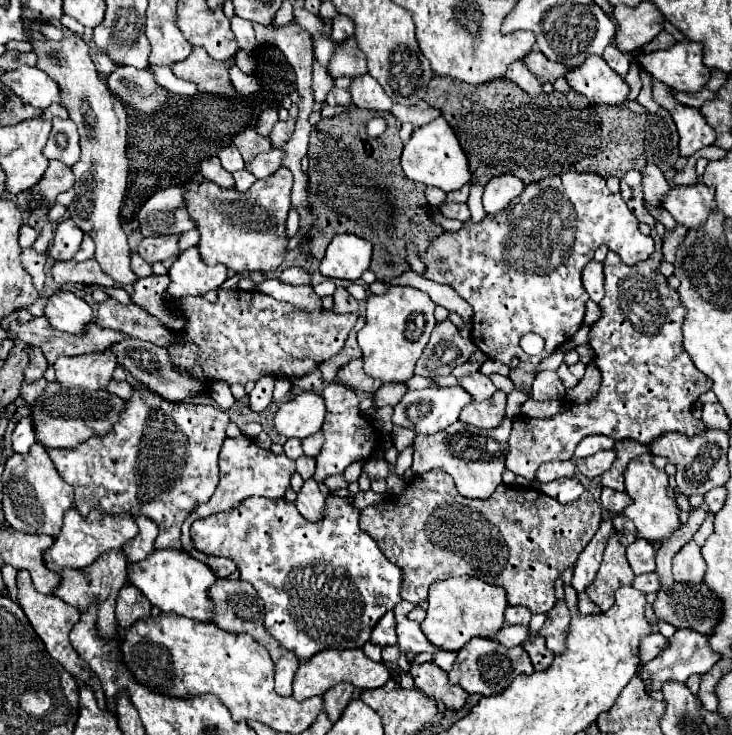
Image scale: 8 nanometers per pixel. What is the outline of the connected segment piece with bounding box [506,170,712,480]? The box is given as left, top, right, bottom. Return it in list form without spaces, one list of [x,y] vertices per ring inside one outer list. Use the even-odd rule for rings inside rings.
[[[630,170],[620,180],[620,194],[628,208],[652,226],[650,236],[656,242],[656,250],[650,258],[634,266],[622,264],[613,251],[609,251],[604,260],[606,296],[600,302],[602,318],[590,330],[590,348],[594,350],[594,362],[602,374],[598,396],[586,404],[568,404],[566,410],[562,408],[554,418],[514,418],[506,468],[526,480],[534,480],[538,466],[544,462],[570,460],[580,440],[592,434],[604,434],[612,440],[632,438],[648,444],[666,432],[680,432],[686,436],[706,432],[706,424],[692,416],[692,406],[700,394],[712,390],[712,382],[694,366],[682,346],[686,308],[678,302],[678,292],[668,286],[658,270],[664,260],[662,240],[654,230],[656,220],[644,206],[642,174]]]

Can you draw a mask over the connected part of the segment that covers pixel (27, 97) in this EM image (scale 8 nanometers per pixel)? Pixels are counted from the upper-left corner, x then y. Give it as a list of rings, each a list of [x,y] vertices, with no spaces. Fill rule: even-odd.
[[[20,66],[2,74],[2,84],[10,86],[26,104],[46,110],[50,104],[62,104],[60,86],[36,66]]]

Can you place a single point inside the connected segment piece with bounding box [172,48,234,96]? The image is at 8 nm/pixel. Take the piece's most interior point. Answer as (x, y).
(211, 76)

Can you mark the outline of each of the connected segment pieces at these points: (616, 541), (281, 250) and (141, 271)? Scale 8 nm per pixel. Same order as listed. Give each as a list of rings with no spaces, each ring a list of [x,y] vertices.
[[[616,532],[614,536],[610,536],[606,544],[602,566],[594,582],[586,588],[586,594],[602,612],[606,612],[614,604],[616,588],[620,588],[622,584],[632,584],[632,580],[634,580],[634,572],[626,562],[624,546],[620,544],[620,532]]]
[[[280,168],[272,178],[258,180],[248,192],[222,190],[216,184],[192,182],[190,184],[190,216],[200,230],[200,256],[208,266],[224,264],[230,270],[260,270],[274,272],[282,266],[288,252],[286,218],[292,206],[292,174]]]
[[[132,252],[132,254],[130,254],[130,266],[132,266],[132,270],[134,270],[134,274],[136,274],[138,278],[152,274],[152,266],[150,266],[144,258],[140,258],[138,252]]]

